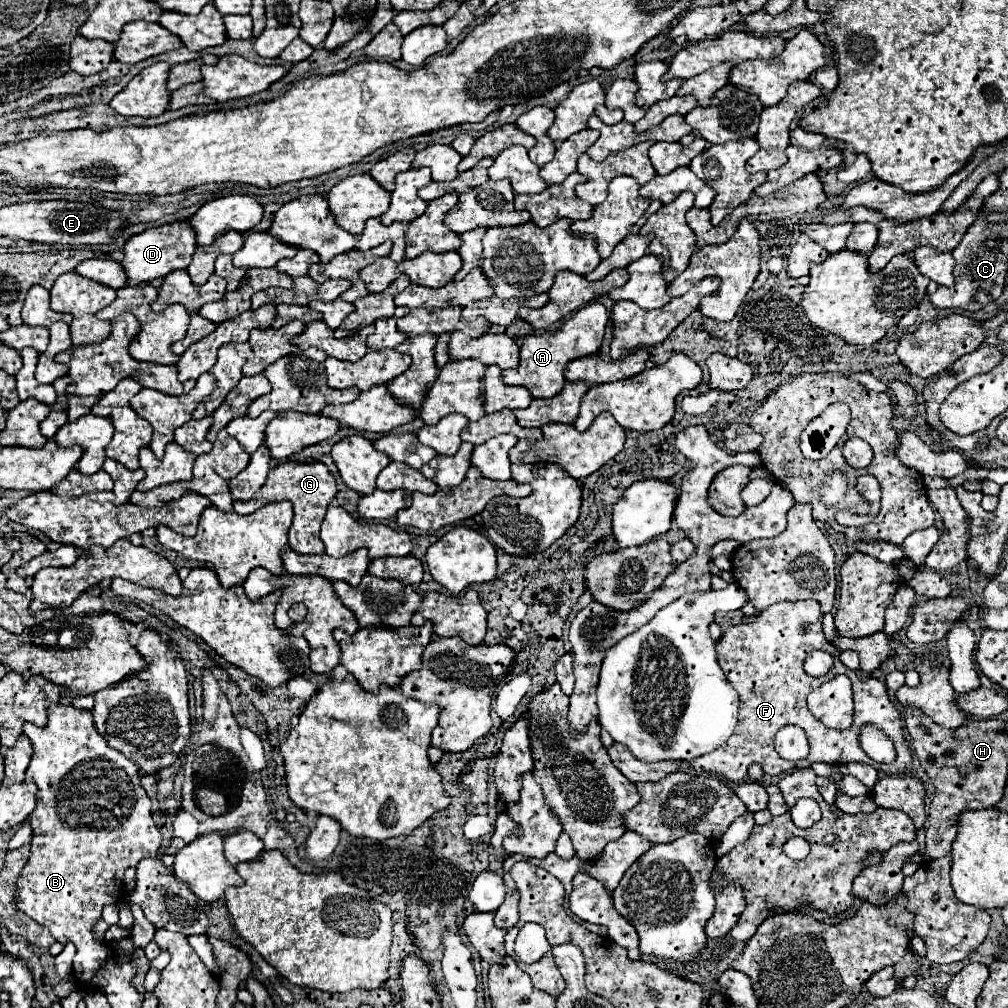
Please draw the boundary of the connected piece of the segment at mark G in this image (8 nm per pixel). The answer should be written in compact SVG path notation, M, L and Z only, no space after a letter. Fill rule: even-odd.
M284 461L278 463L270 473L266 483L256 491L256 495L248 501L236 501L234 511L240 515L254 513L256 509L276 503L276 501L292 501L294 505L294 521L288 532L288 546L298 553L324 553L324 543L320 541L320 523L326 515L326 509L330 501L336 495L336 481L330 475L328 467L320 461L314 463L296 463L296 461Z

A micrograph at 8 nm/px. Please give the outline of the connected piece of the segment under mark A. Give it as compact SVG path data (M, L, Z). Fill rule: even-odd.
M592 301L580 311L576 311L568 321L564 321L560 329L546 331L542 335L524 337L522 347L520 347L520 367L502 371L502 381L506 385L526 387L532 393L532 397L538 397L538 399L550 399L558 395L566 383L564 367L570 361L592 355L600 349L600 343L604 339L606 321L608 321L606 307L600 301Z

